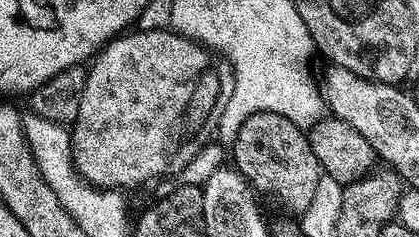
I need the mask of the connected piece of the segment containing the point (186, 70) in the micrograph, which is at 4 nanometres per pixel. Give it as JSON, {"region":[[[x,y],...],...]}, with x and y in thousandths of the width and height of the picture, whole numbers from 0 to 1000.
{"region":[[[384,118],[382,127],[303,131],[298,143],[270,165],[232,236],[222,241],[205,308],[205,359],[200,363],[200,414],[191,422],[191,481],[172,511],[172,561],[167,612],[177,633],[174,705],[186,709],[186,743],[212,764],[229,793],[270,793],[274,802],[303,802],[358,759],[365,743],[406,743],[432,709],[444,709],[473,658],[473,637],[492,608],[501,570],[513,570],[520,502],[530,477],[530,451],[539,443],[539,409],[558,371],[558,283],[549,257],[530,245],[518,270],[513,224],[492,190],[468,169],[451,169],[427,135]]]}

